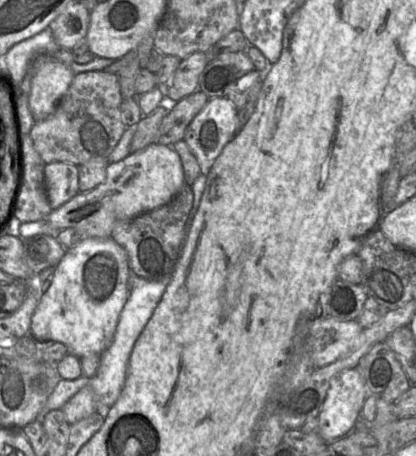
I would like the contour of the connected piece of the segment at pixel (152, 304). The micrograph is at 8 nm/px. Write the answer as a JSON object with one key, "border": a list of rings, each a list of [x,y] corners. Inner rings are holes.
{"border":[[[130,272],[128,278],[128,298],[119,316],[111,344],[99,355],[100,364],[96,375],[90,378],[81,376],[75,380],[61,379],[49,396],[45,406],[40,411],[38,419],[43,419],[43,417],[51,410],[62,408],[62,406],[83,387],[89,387],[93,390],[98,403],[97,413],[101,414],[104,418],[106,417],[108,410],[117,401],[123,389],[127,375],[128,361],[135,341],[160,302],[166,287],[171,280],[172,274],[173,273],[168,273],[160,281],[151,281]]]}

